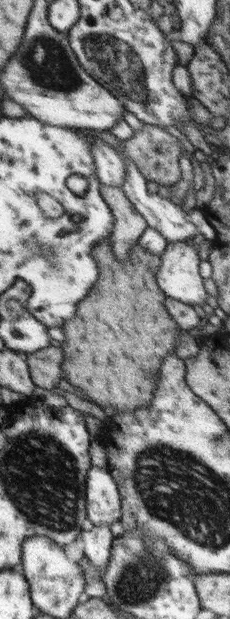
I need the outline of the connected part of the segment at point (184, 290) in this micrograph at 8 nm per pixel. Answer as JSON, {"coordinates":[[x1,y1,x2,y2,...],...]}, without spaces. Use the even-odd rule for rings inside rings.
{"coordinates":[[187,241,168,243,161,257,158,283,166,296,188,305,205,303,206,293,197,272,197,249]]}

